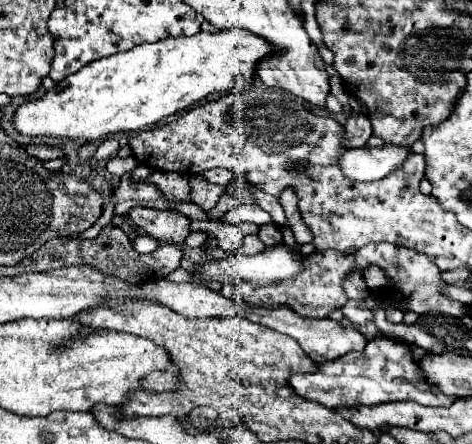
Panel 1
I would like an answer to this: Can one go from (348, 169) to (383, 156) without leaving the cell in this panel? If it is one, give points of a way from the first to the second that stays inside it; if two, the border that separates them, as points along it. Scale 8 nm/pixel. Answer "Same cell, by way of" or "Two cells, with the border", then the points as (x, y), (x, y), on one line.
Same cell, by way of (376, 169)

